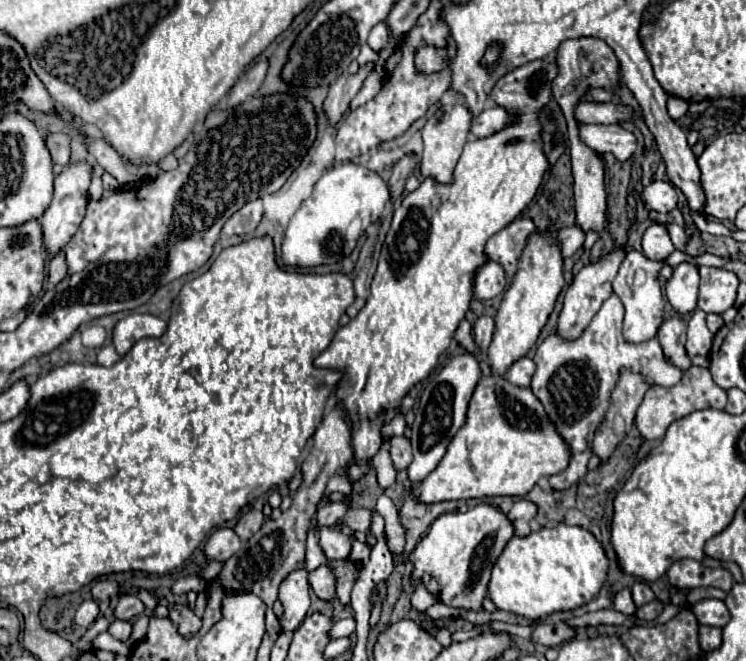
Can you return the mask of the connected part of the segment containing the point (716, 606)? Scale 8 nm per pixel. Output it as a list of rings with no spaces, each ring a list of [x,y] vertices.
[[[700,600],[692,606],[692,612],[700,624],[722,628],[730,620],[730,612],[722,600]]]

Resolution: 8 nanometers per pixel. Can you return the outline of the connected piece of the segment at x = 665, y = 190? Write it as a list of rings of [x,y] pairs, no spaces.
[[[652,182],[642,190],[642,202],[648,210],[668,214],[678,206],[678,196],[670,182]]]

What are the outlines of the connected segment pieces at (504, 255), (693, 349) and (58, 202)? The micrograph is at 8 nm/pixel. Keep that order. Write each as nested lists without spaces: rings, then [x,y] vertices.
[[[522,216],[516,218],[512,224],[508,224],[504,230],[500,230],[488,240],[486,244],[488,258],[494,262],[500,262],[508,278],[512,278],[516,272],[520,250],[524,248],[526,238],[536,230],[538,228],[530,218],[522,218]]]
[[[696,310],[694,316],[688,322],[688,340],[686,340],[686,352],[688,356],[708,356],[714,334],[706,328],[706,314],[702,310]]]
[[[86,160],[70,164],[54,178],[54,198],[52,198],[48,210],[40,218],[48,254],[56,254],[58,250],[62,250],[68,244],[68,240],[72,238],[72,234],[78,230],[78,226],[84,218],[84,212],[86,212],[86,204],[88,204],[86,196],[88,196],[90,180],[92,180],[92,164],[88,164]]]

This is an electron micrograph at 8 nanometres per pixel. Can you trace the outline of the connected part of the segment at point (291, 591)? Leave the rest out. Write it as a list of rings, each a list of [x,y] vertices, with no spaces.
[[[296,570],[284,578],[280,584],[280,596],[284,614],[280,618],[284,630],[296,630],[302,620],[306,618],[306,612],[310,608],[310,586],[308,586],[308,572]]]

